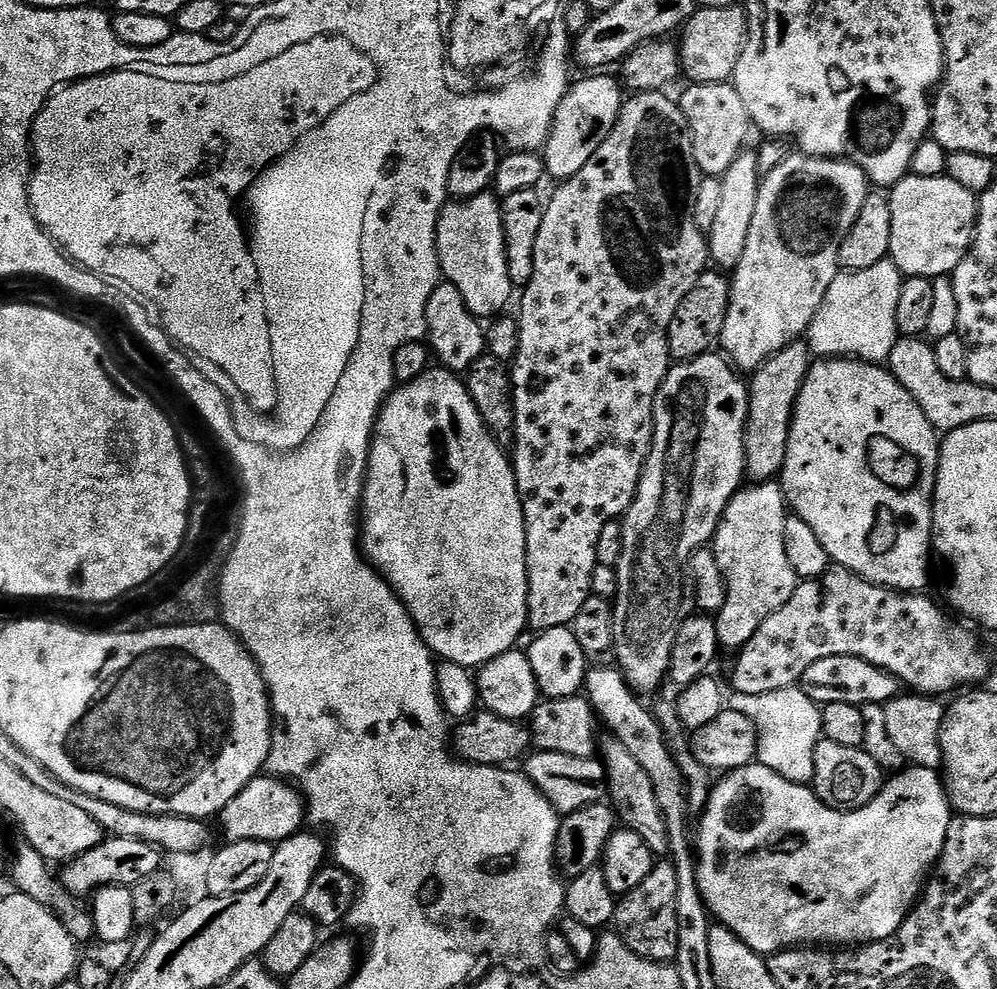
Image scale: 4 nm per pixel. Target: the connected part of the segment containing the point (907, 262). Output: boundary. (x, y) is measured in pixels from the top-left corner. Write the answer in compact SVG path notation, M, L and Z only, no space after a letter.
M911 174L903 176L897 184L892 185L887 193L890 202L890 250L888 259L894 262L894 266L900 272L901 276L907 278L910 276L926 276L935 278L938 276L948 276L962 262L962 258L972 249L972 239L976 236L976 217L978 215L978 196L977 193L966 190L966 186L958 186L948 175L935 176L934 178L922 178Z

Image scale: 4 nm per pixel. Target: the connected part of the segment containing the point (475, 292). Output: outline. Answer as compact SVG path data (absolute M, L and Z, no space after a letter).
M491 191L469 200L453 199L440 211L436 227L436 253L443 279L458 286L466 306L478 318L499 317L503 313L500 311L511 302L514 295L510 270L506 266L506 242L500 205L501 201Z

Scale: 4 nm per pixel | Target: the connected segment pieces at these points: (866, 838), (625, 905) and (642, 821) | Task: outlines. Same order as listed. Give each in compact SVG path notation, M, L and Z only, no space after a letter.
M753 762L745 768L736 768L723 778L715 781L714 787L708 794L708 804L704 807L700 820L700 850L698 846L698 863L696 877L700 893L709 913L719 923L725 924L746 946L755 952L771 954L782 952L800 945L804 946L859 946L873 944L879 940L890 938L902 926L904 917L916 907L926 877L933 871L934 865L940 859L946 830L950 826L954 809L948 803L948 794L944 790L943 779L931 768L905 767L895 773L880 789L879 794L869 804L850 812L841 812L839 808L831 808L816 797L815 791L807 784L795 784L782 774L770 770L765 764Z
M672 862L653 863L645 881L634 886L634 890L630 890L626 895L619 897L614 928L620 931L619 939L628 944L630 950L634 950L634 954L638 954L644 960L652 960L656 964L675 961L678 954L678 874Z
M608 738L605 744L603 741L602 763L606 773L606 792L618 813L619 819L632 831L637 832L641 836L642 842L646 842L646 846L650 846L653 857L667 857L670 838L667 834L666 818L663 817L662 810L659 809L650 775L642 768L641 763L634 758L634 755L626 750L622 742L615 738Z

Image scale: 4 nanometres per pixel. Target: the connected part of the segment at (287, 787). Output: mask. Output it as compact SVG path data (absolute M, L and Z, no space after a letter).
M261 774L230 798L228 805L220 811L218 823L227 843L257 840L275 846L305 827L306 801L299 788L271 774Z

